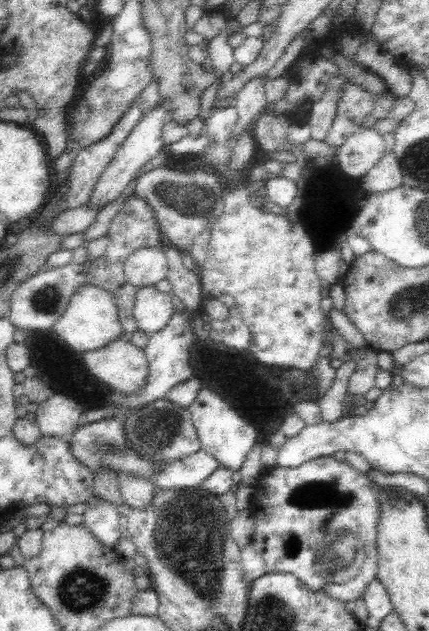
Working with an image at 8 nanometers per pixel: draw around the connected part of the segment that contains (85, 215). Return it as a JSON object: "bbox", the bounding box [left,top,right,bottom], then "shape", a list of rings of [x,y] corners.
{"bbox":[52,204,101,235],"shape":[[[86,204],[66,209],[52,222],[52,231],[63,235],[82,233],[94,224],[94,220],[96,220],[101,209],[100,205],[90,207]]]}

